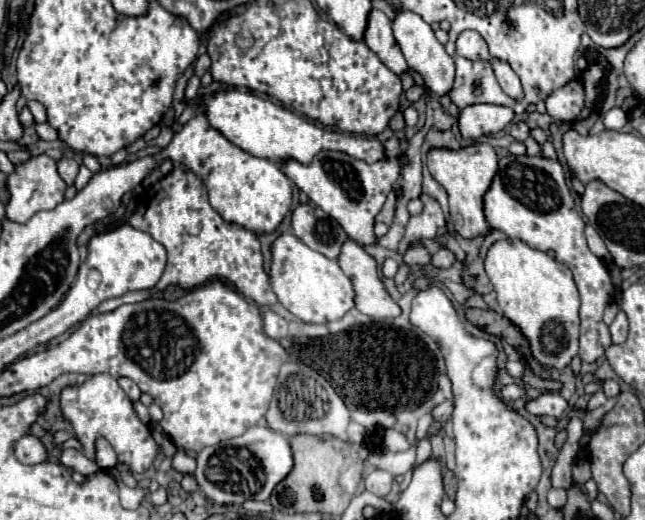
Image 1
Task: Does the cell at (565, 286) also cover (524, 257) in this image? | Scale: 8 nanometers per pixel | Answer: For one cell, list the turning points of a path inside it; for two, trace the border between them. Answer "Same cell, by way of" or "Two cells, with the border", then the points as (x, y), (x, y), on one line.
Same cell, by way of (552, 288), (530, 264)

